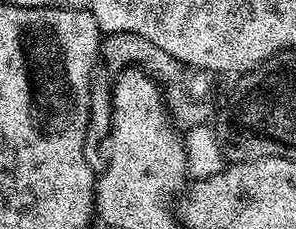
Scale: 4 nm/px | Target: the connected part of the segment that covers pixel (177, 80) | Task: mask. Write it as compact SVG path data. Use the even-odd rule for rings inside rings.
M111 33L102 44L102 72L104 68L104 72L109 78L115 78L125 69L139 69L155 80L162 89L162 100L170 109L171 119L181 129L184 127L185 130L188 130L197 122L207 121L210 109L208 103L214 85L213 73L205 71L203 68L192 68L191 65L183 64L181 60L170 54L160 56L160 50L148 52L148 64L144 64L144 48L140 48L140 44L144 44L146 41L146 38L142 38L138 34ZM160 64L164 64L164 68L160 68Z

